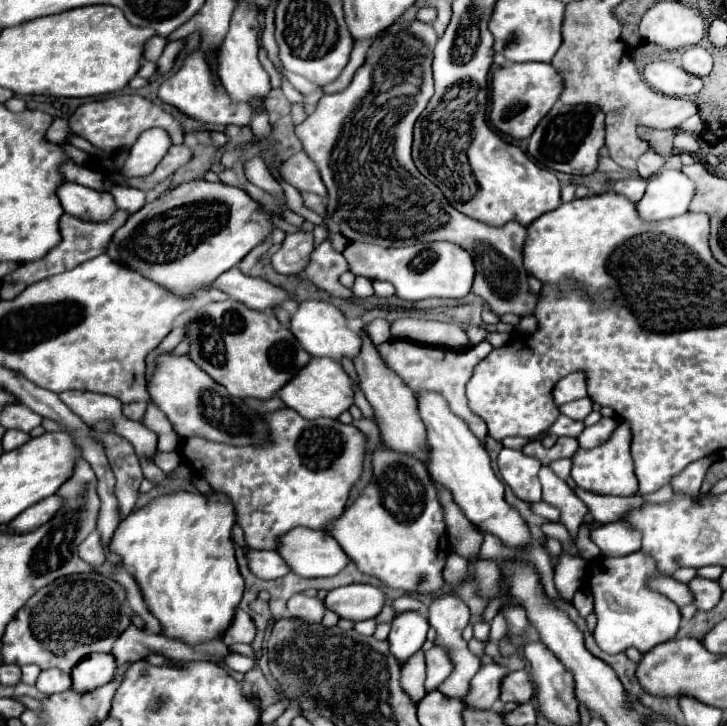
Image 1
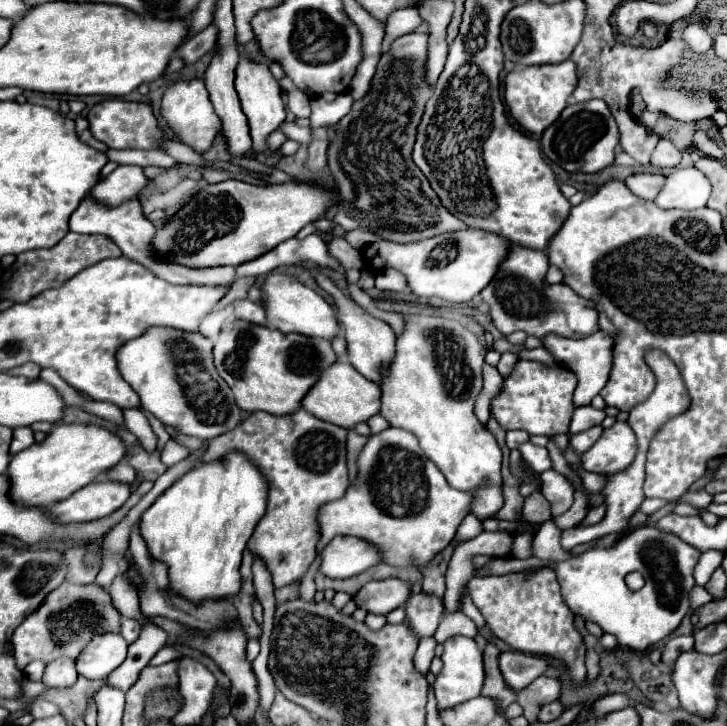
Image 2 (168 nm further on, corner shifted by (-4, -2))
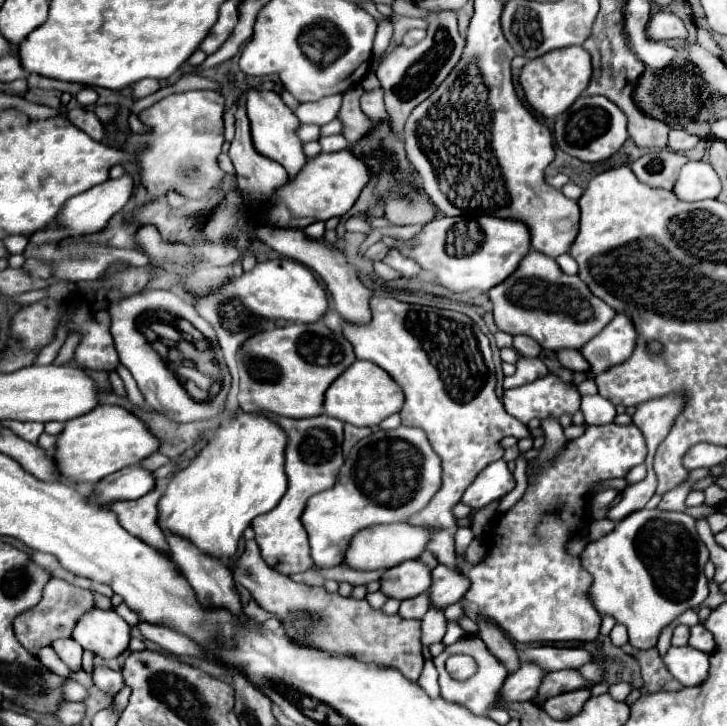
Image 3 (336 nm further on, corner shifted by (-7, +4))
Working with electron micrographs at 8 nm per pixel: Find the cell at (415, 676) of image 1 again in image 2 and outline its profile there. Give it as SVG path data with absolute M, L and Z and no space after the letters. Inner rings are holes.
M428 636L428 638L422 638L420 640L420 646L416 650L416 656L414 656L414 664L416 668L426 674L430 670L430 662L434 658L434 648L436 648L436 640L434 636Z

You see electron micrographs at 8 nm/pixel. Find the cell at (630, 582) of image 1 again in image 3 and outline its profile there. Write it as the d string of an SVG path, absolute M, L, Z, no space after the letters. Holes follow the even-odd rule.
M637 510L615 524L615 530L597 542L587 544L581 552L581 566L591 574L589 598L601 614L613 616L615 622L627 626L629 644L635 648L655 648L657 638L685 610L697 608L709 594L709 582L703 566L709 560L709 550L695 530L695 518L681 512L663 510Z

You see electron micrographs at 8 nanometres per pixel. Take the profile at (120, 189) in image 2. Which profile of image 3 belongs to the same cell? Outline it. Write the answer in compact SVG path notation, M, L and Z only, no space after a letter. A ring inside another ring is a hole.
M123 174L121 178L117 180L105 180L93 188L89 188L87 192L79 194L79 196L73 196L71 200L67 200L67 204L63 206L61 214L57 216L57 222L53 222L49 228L41 230L41 232L35 232L31 236L29 242L33 244L43 244L43 242L57 242L57 240L65 240L65 238L79 238L79 236L87 236L87 234L95 234L99 230L105 228L107 220L117 214L131 198L133 194L133 178L129 174Z

